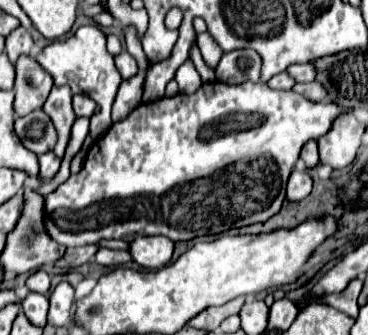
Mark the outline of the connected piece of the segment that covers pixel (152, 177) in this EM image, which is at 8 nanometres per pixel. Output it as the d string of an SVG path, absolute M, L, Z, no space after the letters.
M209 82L203 84L193 94L175 94L171 98L159 98L155 102L143 102L139 104L127 118L113 124L99 140L95 140L87 152L87 160L79 174L69 176L67 182L63 182L55 192L51 192L45 198L45 232L63 246L83 246L83 244L97 244L103 238L121 238L125 242L135 240L137 236L167 236L173 242L179 240L191 240L197 236L207 234L221 234L229 228L241 228L255 222L265 222L271 216L275 216L285 200L285 186L289 180L289 172L293 170L299 152L305 142L321 138L325 132L331 130L333 120L347 112L347 108L341 108L337 102L311 102L303 96L299 96L293 90L271 90L267 84L257 82L243 82L243 84L223 84L223 82Z

